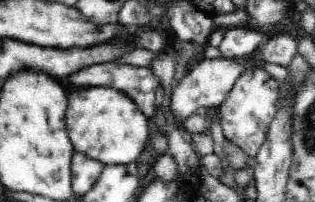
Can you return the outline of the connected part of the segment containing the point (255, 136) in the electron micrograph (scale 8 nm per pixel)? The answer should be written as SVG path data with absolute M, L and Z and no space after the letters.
M263 67L246 70L219 106L224 135L243 149L248 156L253 157L259 152L268 135L270 124L278 111L278 99L280 98L278 84L279 81L271 77L271 74Z

